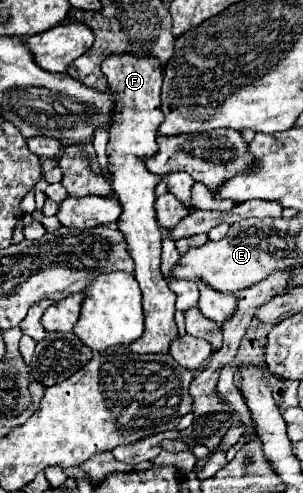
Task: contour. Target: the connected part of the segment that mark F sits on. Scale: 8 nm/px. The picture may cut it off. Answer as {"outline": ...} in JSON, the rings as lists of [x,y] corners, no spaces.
{"outline":[[[111,55],[103,61],[101,65],[103,75],[107,77],[109,89],[117,95],[115,99],[115,109],[113,109],[113,117],[111,117],[111,125],[109,125],[109,143],[107,143],[107,173],[113,175],[113,191],[115,197],[121,203],[123,213],[119,215],[119,231],[123,233],[125,241],[127,241],[127,251],[135,261],[135,279],[143,291],[143,311],[145,311],[145,331],[143,335],[131,343],[131,351],[133,353],[167,353],[169,351],[169,343],[177,337],[177,325],[173,321],[173,313],[175,313],[175,293],[169,289],[167,281],[161,275],[161,241],[163,241],[163,233],[155,221],[155,187],[161,181],[159,175],[153,175],[147,171],[145,161],[149,157],[153,157],[159,151],[157,145],[157,129],[163,121],[163,111],[159,107],[161,99],[161,83],[163,83],[163,71],[159,69],[159,61],[155,61],[153,57],[131,57],[131,55]]]}

